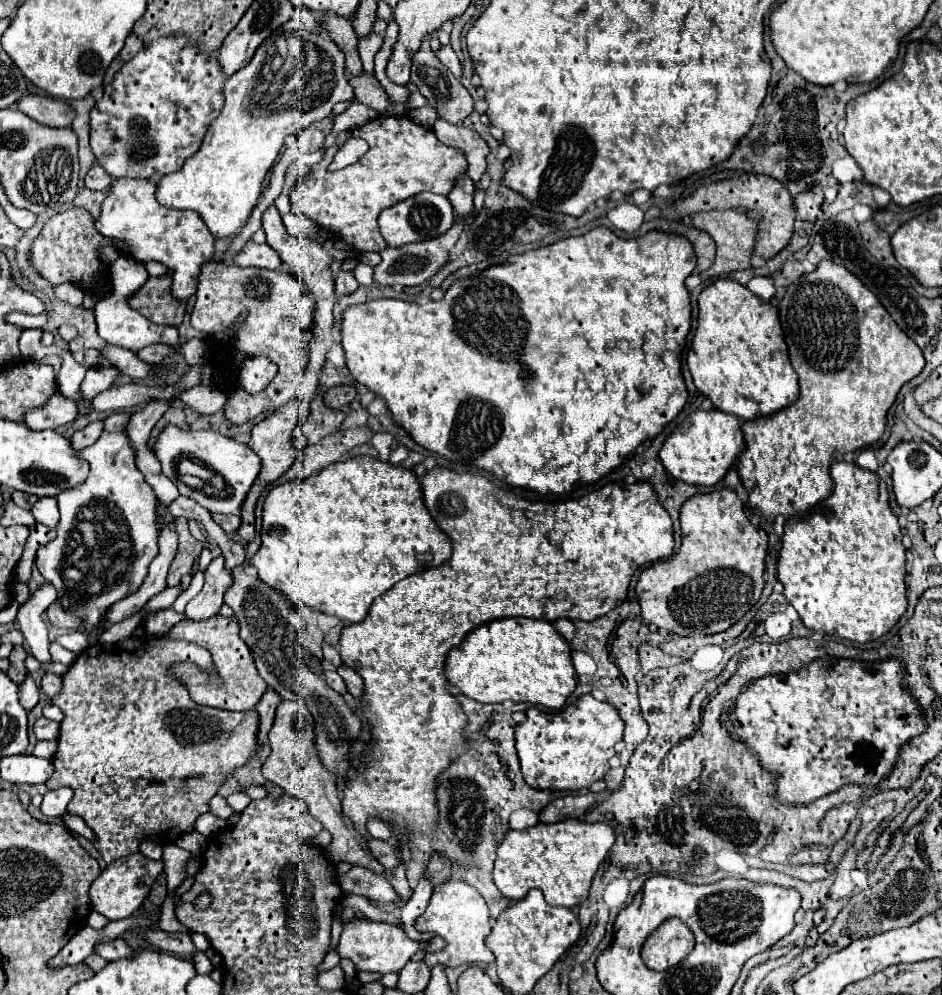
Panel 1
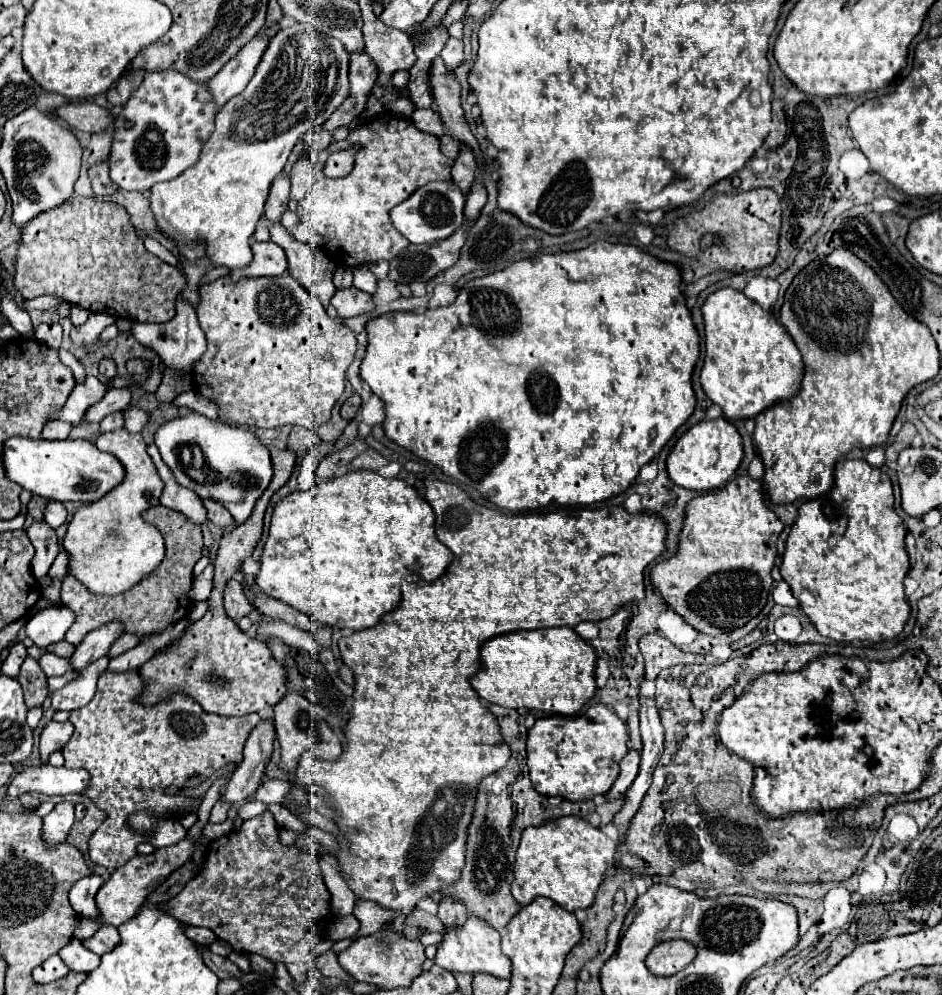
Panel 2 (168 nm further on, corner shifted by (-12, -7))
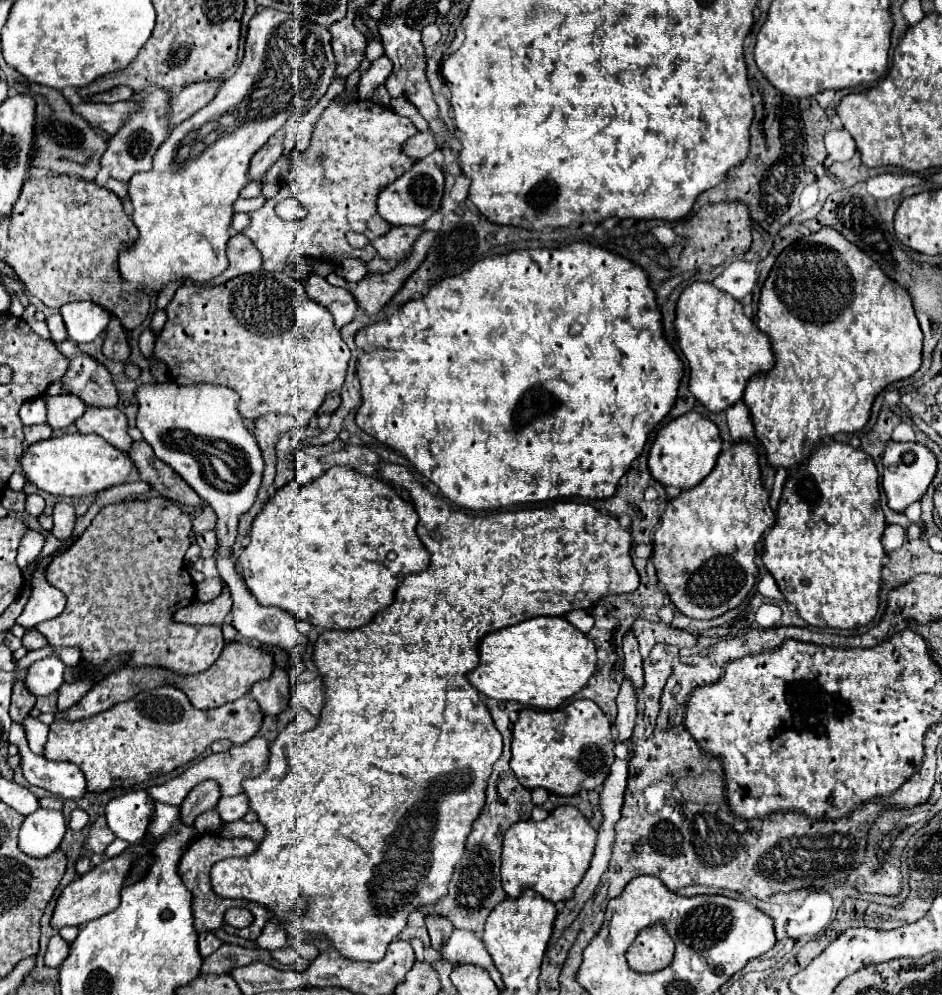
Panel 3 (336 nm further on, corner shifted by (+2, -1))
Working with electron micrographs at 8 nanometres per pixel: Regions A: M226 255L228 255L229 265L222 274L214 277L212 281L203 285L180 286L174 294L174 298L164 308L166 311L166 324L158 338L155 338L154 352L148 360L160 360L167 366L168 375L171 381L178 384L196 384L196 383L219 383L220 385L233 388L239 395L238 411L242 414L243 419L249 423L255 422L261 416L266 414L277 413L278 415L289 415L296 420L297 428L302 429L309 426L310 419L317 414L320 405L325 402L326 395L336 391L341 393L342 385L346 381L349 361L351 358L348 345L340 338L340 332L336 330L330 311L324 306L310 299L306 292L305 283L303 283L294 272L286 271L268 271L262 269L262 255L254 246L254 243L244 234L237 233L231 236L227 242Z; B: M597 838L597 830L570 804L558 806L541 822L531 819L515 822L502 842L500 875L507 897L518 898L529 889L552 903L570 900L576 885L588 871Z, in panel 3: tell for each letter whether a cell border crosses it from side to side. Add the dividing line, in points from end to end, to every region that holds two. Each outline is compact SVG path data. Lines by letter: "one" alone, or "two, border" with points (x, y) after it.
A: two, border (261, 269), (237, 275), (217, 285), (209, 284)
B: one

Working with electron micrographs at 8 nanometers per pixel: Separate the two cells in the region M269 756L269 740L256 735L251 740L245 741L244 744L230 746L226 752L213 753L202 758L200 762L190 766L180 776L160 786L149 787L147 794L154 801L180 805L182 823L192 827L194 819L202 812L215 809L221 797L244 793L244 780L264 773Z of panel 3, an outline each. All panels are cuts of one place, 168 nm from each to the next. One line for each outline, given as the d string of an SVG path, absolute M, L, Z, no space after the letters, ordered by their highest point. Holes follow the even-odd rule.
M256 735L251 740L245 741L244 744L230 746L230 749L226 750L226 752L213 753L202 758L200 762L190 766L180 776L172 778L172 780L167 781L165 784L160 784L160 786L149 787L147 794L157 802L181 805L194 786L200 784L200 782L205 782L205 780L212 780L218 783L221 797L236 796L236 794L244 793L244 780L264 773L269 756L269 740L266 740L263 736Z
M205 780L194 786L180 805L181 821L192 827L194 819L202 812L215 809L221 798L220 787L216 781Z

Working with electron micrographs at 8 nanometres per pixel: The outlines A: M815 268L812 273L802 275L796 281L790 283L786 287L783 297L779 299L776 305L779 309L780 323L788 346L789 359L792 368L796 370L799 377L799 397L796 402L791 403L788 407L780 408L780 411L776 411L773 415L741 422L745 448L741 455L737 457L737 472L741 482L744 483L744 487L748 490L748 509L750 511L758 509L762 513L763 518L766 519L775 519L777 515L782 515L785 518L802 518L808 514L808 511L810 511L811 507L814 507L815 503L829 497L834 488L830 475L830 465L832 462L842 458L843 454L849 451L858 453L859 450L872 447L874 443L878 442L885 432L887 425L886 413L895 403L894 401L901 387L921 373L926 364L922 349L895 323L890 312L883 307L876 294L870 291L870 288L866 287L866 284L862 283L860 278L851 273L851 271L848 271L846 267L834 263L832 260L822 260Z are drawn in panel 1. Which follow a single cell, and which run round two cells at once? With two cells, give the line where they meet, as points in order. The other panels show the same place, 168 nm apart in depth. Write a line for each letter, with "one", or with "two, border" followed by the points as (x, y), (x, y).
A: one

